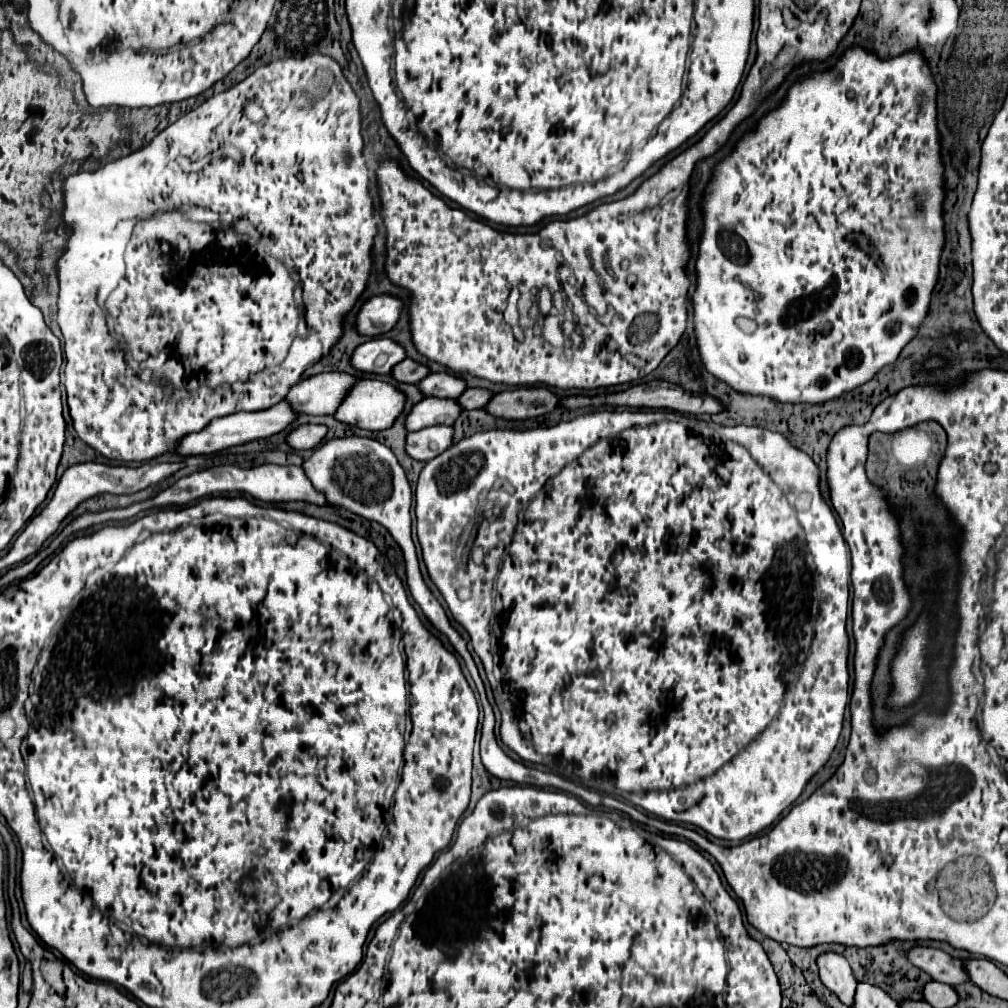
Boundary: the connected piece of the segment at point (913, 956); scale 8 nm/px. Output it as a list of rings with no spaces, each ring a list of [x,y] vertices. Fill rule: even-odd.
[[[912,947],[908,953],[908,961],[926,971],[932,979],[948,985],[964,983],[968,981],[968,975],[964,971],[964,965],[960,959],[950,957],[948,953],[934,949],[934,947]]]

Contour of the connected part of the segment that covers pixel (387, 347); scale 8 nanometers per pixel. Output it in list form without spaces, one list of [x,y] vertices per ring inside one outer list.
[[[372,339],[362,343],[354,353],[352,353],[352,367],[362,373],[376,373],[376,375],[386,375],[396,363],[406,359],[404,349],[394,343],[392,339]]]

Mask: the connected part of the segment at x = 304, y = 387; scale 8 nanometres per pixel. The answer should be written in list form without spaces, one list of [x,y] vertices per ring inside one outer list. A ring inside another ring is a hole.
[[[320,373],[290,387],[284,401],[288,401],[296,413],[332,415],[354,383],[356,377],[348,373]]]

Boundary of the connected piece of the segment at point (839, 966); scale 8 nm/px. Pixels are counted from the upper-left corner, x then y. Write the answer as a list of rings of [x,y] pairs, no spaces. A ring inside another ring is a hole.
[[[828,951],[828,953],[820,953],[816,963],[818,963],[818,971],[820,971],[822,983],[832,993],[836,993],[842,1003],[852,1005],[858,981],[854,979],[854,975],[850,971],[848,961],[842,955]]]

